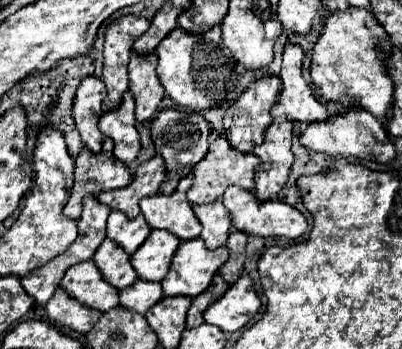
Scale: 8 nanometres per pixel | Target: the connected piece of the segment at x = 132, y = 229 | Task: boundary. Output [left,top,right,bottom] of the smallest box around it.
[107,211,151,255]

